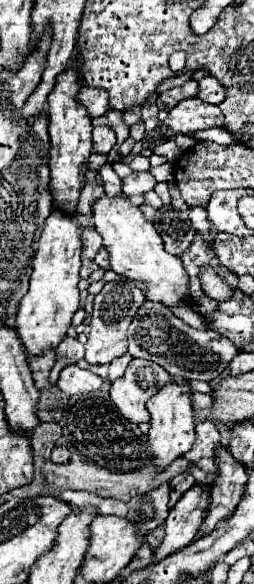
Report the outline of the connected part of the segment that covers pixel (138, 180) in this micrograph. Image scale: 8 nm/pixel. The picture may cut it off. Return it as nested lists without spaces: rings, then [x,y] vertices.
[[[132,171],[130,175],[126,175],[122,179],[122,191],[124,195],[142,195],[142,193],[148,193],[152,191],[156,185],[156,179],[150,175],[150,171],[142,171],[142,173],[136,173]]]

